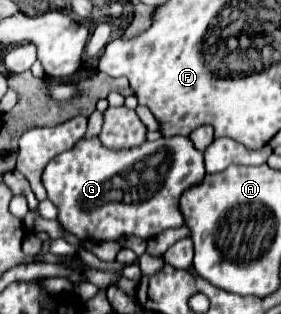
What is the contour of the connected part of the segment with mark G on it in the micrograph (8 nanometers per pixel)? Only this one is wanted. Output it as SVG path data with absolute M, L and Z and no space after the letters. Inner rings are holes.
M91 137L91 139L81 139L73 149L67 149L63 151L61 155L57 155L55 159L51 159L51 163L45 167L43 171L43 187L47 189L47 197L55 203L55 207L59 209L59 223L73 235L77 235L81 241L117 241L121 237L141 237L141 239L153 239L157 237L159 233L167 231L167 229L177 229L177 227L183 227L185 225L185 219L183 219L183 213L179 211L179 199L183 195L183 191L199 185L203 181L203 175L205 175L205 167L203 167L203 153L197 151L191 143L189 137L171 137L171 139L157 139L157 141L149 141L149 143L143 143L139 147L133 147L133 149L107 149L99 143L99 137ZM117 177L121 179L123 183L123 189L113 189L113 181L117 181Z

